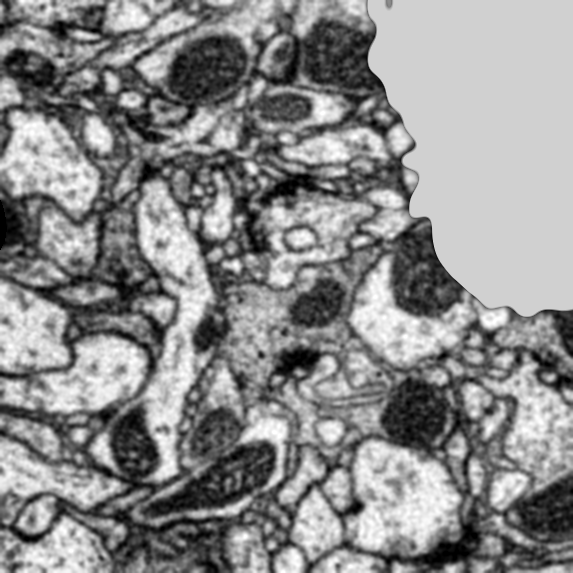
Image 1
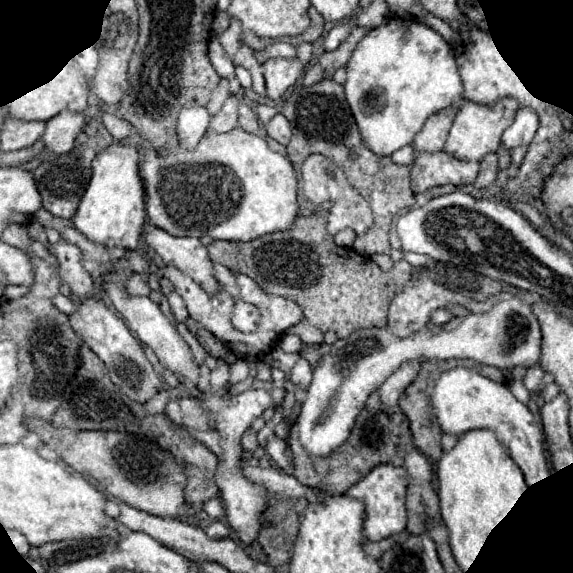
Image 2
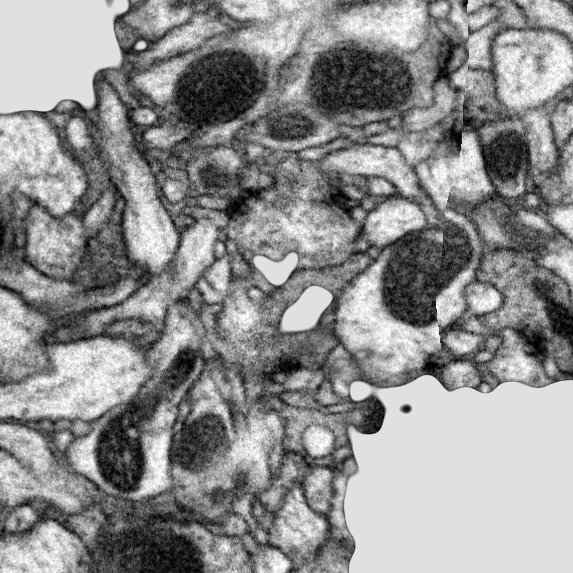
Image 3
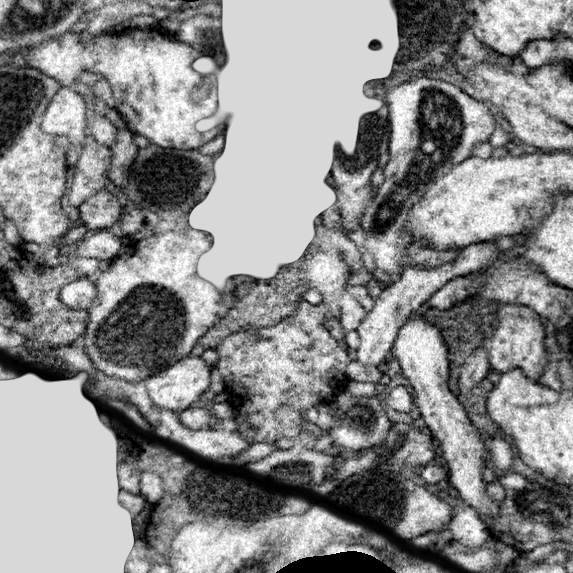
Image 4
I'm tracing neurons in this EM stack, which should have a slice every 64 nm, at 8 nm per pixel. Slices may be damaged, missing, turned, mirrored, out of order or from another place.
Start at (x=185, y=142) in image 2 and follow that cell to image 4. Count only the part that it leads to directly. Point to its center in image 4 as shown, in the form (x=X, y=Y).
(x=79, y=294)

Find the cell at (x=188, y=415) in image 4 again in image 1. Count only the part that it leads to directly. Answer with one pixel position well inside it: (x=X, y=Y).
(x=366, y=168)

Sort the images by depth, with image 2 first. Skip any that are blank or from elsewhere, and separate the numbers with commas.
2, 1, 3, 4

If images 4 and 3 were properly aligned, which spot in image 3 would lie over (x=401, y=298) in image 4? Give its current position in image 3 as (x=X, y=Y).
(x=168, y=288)

